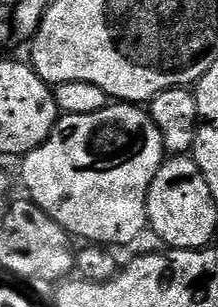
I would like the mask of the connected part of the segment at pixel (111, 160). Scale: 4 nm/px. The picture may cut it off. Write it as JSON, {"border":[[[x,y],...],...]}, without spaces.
{"border":[[[109,104],[101,112],[93,112],[89,116],[63,114],[56,121],[54,128],[51,130],[51,135],[38,148],[31,150],[22,159],[23,182],[27,185],[28,192],[31,193],[28,194],[30,201],[36,202],[49,217],[57,220],[57,224],[61,224],[61,228],[65,228],[68,234],[76,239],[84,238],[83,242],[87,244],[98,244],[101,247],[116,248],[115,246],[127,246],[130,242],[137,241],[142,236],[143,230],[145,234],[145,231],[148,229],[147,193],[149,192],[149,184],[153,184],[153,176],[157,176],[157,172],[163,167],[164,161],[165,151],[163,141],[161,140],[161,132],[157,128],[157,124],[153,124],[150,113],[135,104]]]}

